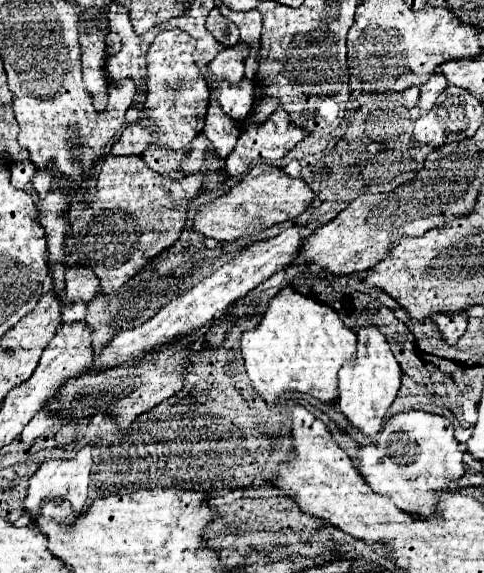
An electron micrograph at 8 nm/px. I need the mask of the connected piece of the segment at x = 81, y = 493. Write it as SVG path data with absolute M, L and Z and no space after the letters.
M85 445L71 459L45 459L41 463L41 467L29 479L29 493L23 501L25 513L29 513L31 517L39 515L39 505L43 499L67 499L67 501L71 501L75 513L81 513L81 509L85 507L85 501L87 501L87 485L89 485L89 475L91 475L91 467L93 467L91 451L93 451L93 445Z

